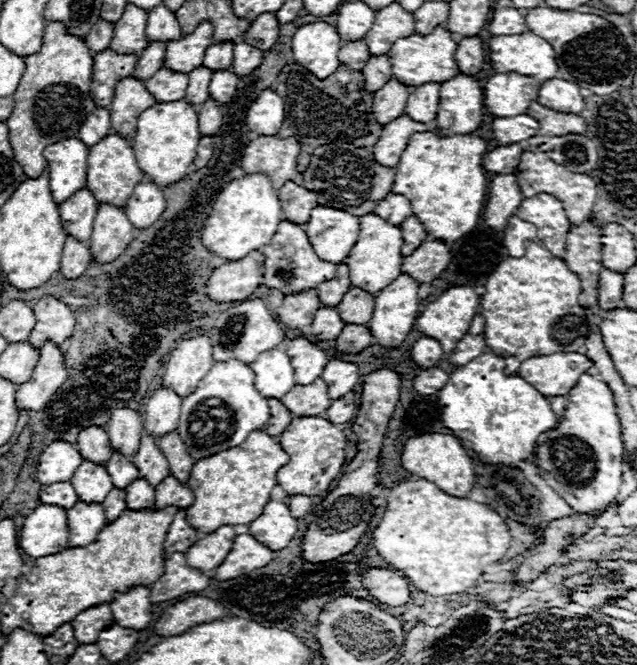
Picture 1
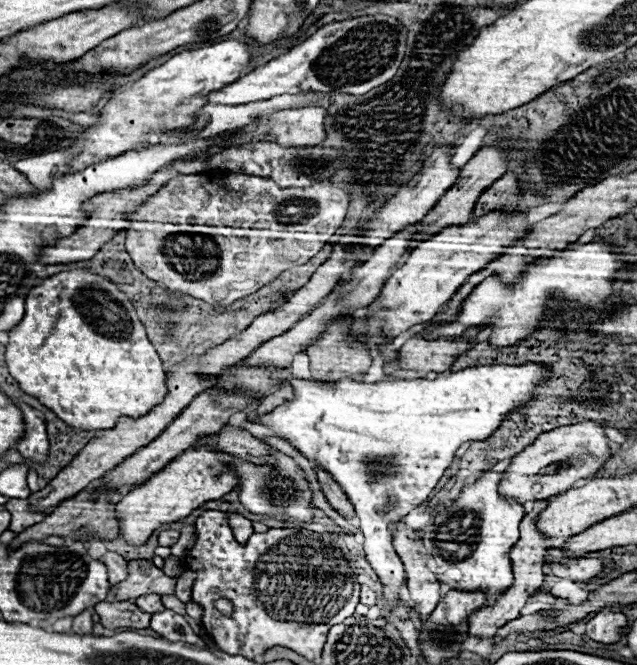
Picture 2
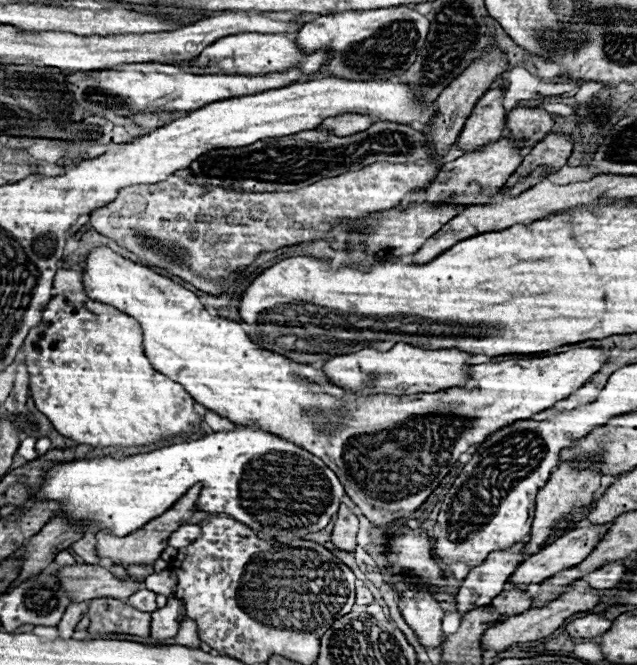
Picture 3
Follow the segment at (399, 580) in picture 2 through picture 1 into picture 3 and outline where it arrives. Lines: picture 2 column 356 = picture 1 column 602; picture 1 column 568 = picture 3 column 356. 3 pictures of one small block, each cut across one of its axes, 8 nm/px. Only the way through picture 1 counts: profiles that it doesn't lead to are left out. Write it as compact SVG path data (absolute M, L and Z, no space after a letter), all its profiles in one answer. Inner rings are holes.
M102 246L88 254L84 270L84 288L92 300L110 304L112 308L132 316L140 322L144 332L144 352L152 366L170 380L184 386L184 390L208 410L228 418L234 424L254 426L284 440L292 440L314 456L322 458L328 468L332 460L340 470L340 480L352 502L364 506L364 516L376 528L388 528L386 512L410 516L432 494L440 480L450 472L454 462L470 444L482 444L486 436L516 422L526 420L544 408L554 406L558 400L568 398L574 390L584 386L608 360L608 356L596 348L574 348L562 354L476 364L466 370L468 380L464 386L446 388L434 394L362 394L334 386L324 370L310 364L298 364L276 352L264 350L254 344L240 324L224 318L212 318L200 304L198 296L170 278L152 272L146 266L134 264L128 258ZM332 416L338 416L338 424L332 428ZM318 418L322 418L318 422ZM324 452L324 454L322 454Z

